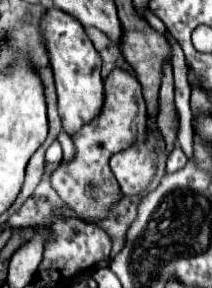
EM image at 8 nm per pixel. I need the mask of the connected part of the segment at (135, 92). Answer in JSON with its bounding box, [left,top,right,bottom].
[50,69,148,221]

